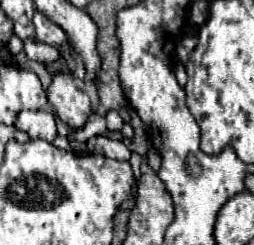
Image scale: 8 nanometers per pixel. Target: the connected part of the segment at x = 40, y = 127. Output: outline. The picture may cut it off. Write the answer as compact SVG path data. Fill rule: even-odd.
M22 111L18 115L16 127L30 135L30 139L54 141L58 137L56 121L50 111Z

